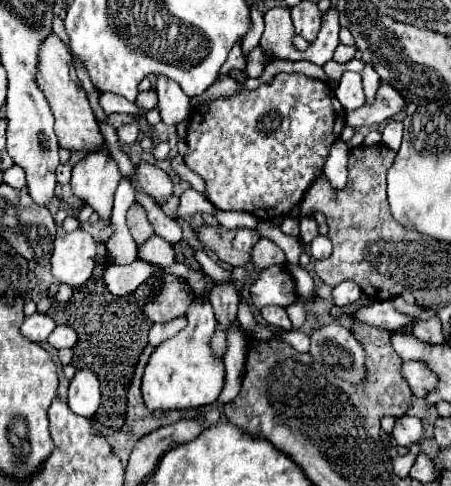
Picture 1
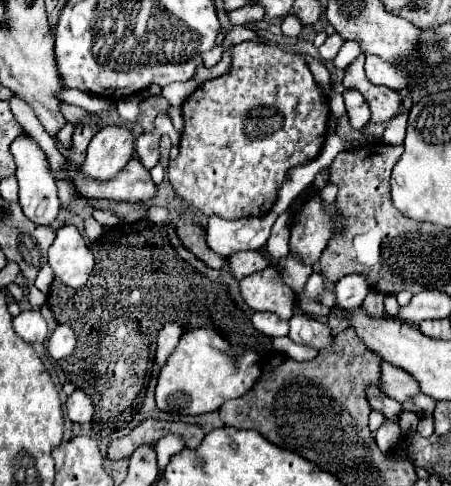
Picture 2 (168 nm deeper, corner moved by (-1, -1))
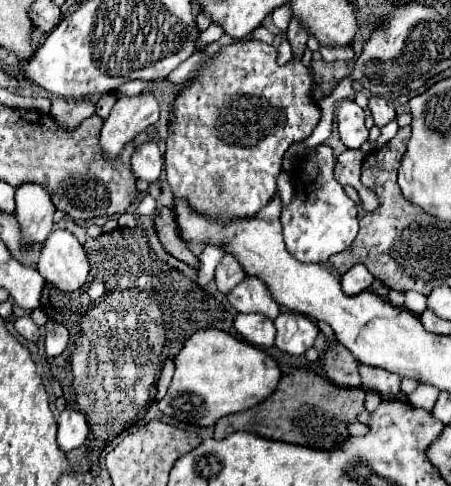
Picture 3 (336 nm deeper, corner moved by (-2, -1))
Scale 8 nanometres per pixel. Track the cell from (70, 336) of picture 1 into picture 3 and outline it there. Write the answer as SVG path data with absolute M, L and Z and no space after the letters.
M46 321L46 337L44 337L44 349L48 357L58 357L66 345L68 345L68 329L56 321Z

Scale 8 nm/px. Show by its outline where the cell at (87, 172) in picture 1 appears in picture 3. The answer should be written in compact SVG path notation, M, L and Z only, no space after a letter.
M140 93L134 97L118 97L108 119L104 121L100 145L108 159L116 159L124 143L132 141L146 127L158 121L158 101L154 93Z

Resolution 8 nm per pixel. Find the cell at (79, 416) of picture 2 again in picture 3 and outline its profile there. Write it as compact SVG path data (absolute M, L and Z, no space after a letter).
M64 409L58 417L58 445L64 453L70 453L84 445L88 435L86 417L80 411Z

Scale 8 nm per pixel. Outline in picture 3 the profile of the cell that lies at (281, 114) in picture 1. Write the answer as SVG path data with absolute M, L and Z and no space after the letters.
M242 39L222 47L210 63L202 63L198 73L178 91L170 103L170 129L166 141L166 173L176 197L186 197L192 207L220 219L250 217L262 209L276 191L276 177L282 169L286 149L312 135L320 121L320 109L310 101L312 75L300 59L290 59L284 67L276 63L276 47Z

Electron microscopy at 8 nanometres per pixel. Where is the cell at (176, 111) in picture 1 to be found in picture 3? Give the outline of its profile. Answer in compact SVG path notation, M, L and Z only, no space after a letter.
M144 143L138 145L132 159L130 159L130 171L136 179L142 181L156 181L162 171L162 155L158 151L156 143Z

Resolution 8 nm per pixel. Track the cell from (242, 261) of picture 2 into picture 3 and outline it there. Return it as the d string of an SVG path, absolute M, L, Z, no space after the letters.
M226 255L226 259L222 259L216 267L216 275L214 275L214 281L216 281L216 287L220 293L228 293L234 285L238 285L240 281L244 279L244 271L242 267L238 267L238 261L232 259L230 255Z

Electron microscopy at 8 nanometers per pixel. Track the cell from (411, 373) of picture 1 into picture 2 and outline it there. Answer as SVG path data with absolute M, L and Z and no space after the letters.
M391 363L381 365L381 391L399 403L409 403L417 393L421 393L419 383L399 367Z

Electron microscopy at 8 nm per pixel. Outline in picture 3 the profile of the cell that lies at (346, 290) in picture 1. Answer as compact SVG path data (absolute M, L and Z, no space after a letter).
M358 263L342 275L342 289L346 295L356 295L358 291L370 289L372 281L374 281L372 273L362 263Z

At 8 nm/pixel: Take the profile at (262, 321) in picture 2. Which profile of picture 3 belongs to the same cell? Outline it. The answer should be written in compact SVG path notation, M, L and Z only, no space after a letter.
M258 313L236 315L234 327L242 339L254 347L272 347L274 345L274 323Z

